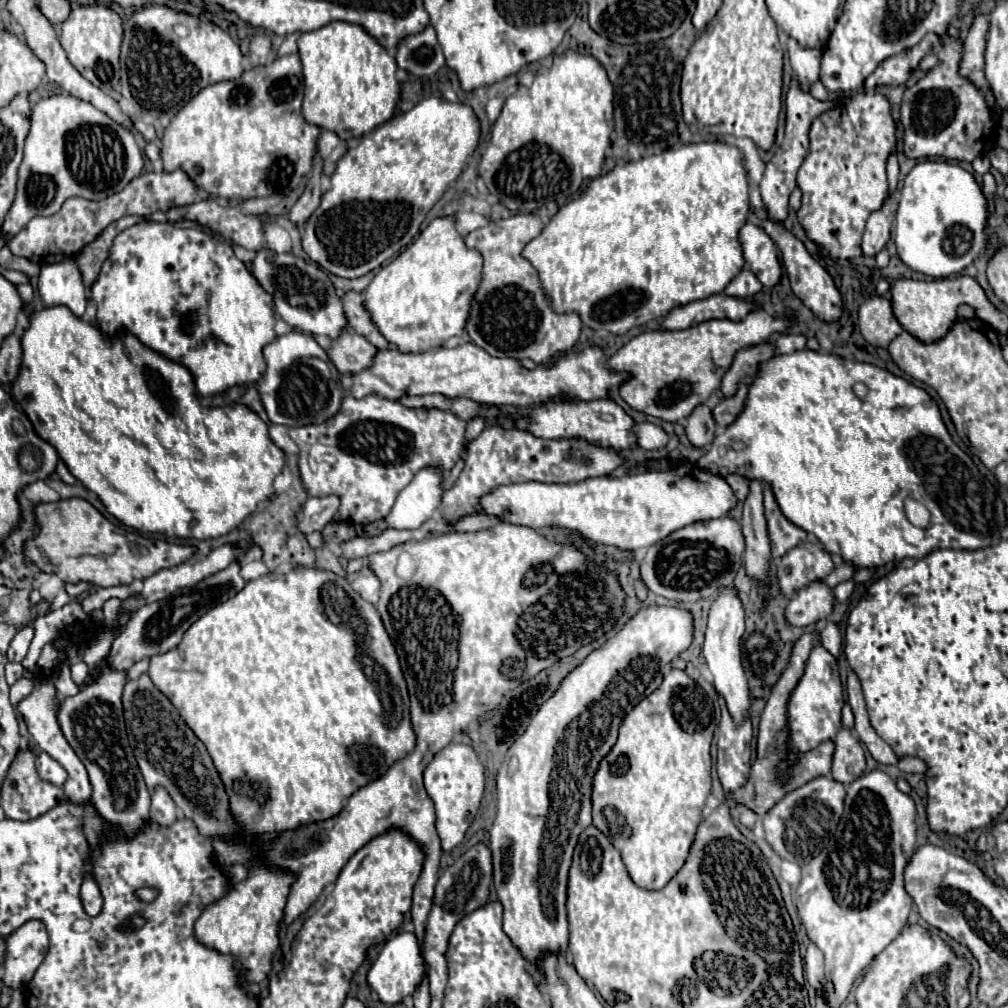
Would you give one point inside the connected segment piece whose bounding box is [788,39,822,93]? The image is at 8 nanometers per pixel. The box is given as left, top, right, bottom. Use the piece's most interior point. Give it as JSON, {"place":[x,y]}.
{"place":[806,64]}

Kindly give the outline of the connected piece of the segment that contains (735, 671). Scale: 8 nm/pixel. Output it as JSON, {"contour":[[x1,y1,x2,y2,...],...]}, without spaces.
{"contour":[[724,587,724,589,720,589,720,595,714,599,714,605,710,607,702,655,708,663,710,673,714,675,712,683,716,687,716,691,724,697,726,707,728,707,736,725,742,725,742,721,750,717,750,691,748,691,748,681,744,677,742,657,740,657,742,633,744,633,744,607,742,607,740,599,736,597,736,589]]}

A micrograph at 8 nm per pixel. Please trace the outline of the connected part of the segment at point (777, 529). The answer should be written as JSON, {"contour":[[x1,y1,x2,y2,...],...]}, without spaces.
{"contour":[[764,483,764,509,768,519,768,535,772,539,772,557,782,557,788,549,796,547,796,543,806,537,806,531,784,517,768,483]]}

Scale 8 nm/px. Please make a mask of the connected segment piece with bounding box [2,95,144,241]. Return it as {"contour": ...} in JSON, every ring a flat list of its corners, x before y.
{"contour":[[72,95,42,97,32,105,24,159,18,167,16,199,4,219,4,239,12,239,32,217,54,215,70,197,106,199,140,175,144,157,134,135,92,103]]}

